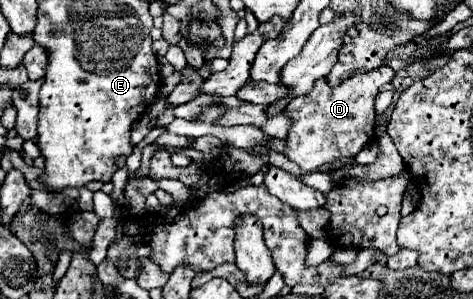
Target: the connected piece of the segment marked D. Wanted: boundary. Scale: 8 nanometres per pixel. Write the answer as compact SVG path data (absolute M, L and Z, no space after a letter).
M380 67L370 73L358 73L342 81L338 87L330 87L326 79L318 79L308 95L296 97L288 103L284 113L292 121L284 139L284 155L294 161L304 173L316 171L320 165L338 157L354 157L374 137L376 111L374 99L378 89L394 77L390 67Z

